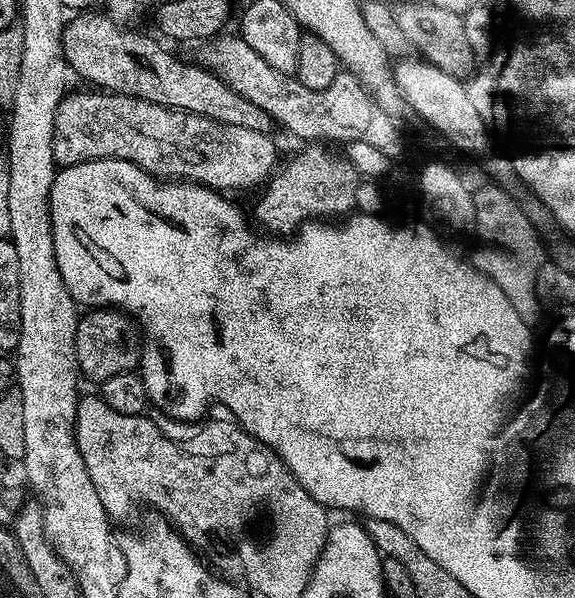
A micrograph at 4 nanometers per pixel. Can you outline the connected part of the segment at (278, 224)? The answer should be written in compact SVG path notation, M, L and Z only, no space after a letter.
M325 146L307 147L310 147L307 151L300 152L295 159L288 160L286 164L283 162L277 168L276 174L265 184L266 192L254 211L255 217L270 230L267 232L275 236L293 236L304 223L334 221L349 216L356 208L356 189L360 182L358 172L341 154L338 156L325 151L330 150Z

